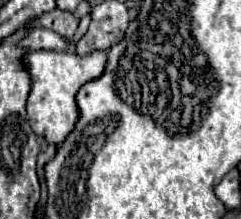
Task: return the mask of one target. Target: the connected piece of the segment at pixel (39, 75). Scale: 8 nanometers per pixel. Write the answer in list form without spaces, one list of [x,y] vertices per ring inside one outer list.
[[[97,49],[89,55],[79,57],[69,51],[27,51],[23,55],[23,67],[31,77],[31,91],[27,99],[27,113],[31,129],[47,141],[59,145],[77,121],[77,91],[91,79],[99,79],[107,65],[107,51]]]

